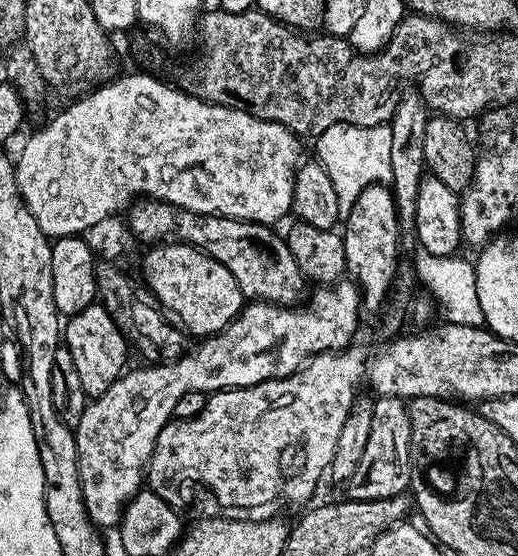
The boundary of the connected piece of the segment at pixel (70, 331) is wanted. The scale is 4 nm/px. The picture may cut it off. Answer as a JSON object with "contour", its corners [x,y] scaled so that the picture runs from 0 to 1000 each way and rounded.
{"contour":[[[195,545],[174,549],[154,563],[131,568],[118,592],[118,606],[133,638],[141,638],[141,653],[149,660],[156,696],[164,696],[170,716],[181,718],[210,703],[214,691],[237,676],[247,662],[245,608],[232,599],[220,570]]]}

